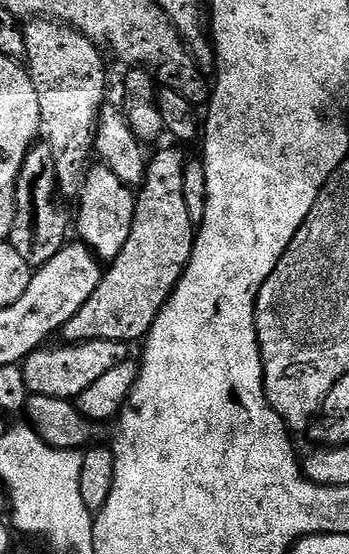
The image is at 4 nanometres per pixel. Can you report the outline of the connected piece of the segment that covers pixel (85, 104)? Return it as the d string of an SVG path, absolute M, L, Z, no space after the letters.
M55 18L32 19L24 27L23 37L27 51L25 67L31 76L33 90L37 90L37 106L41 106L43 123L41 136L51 148L55 182L62 195L64 192L75 198L83 188L93 160L99 109L108 99L104 53L88 36Z

